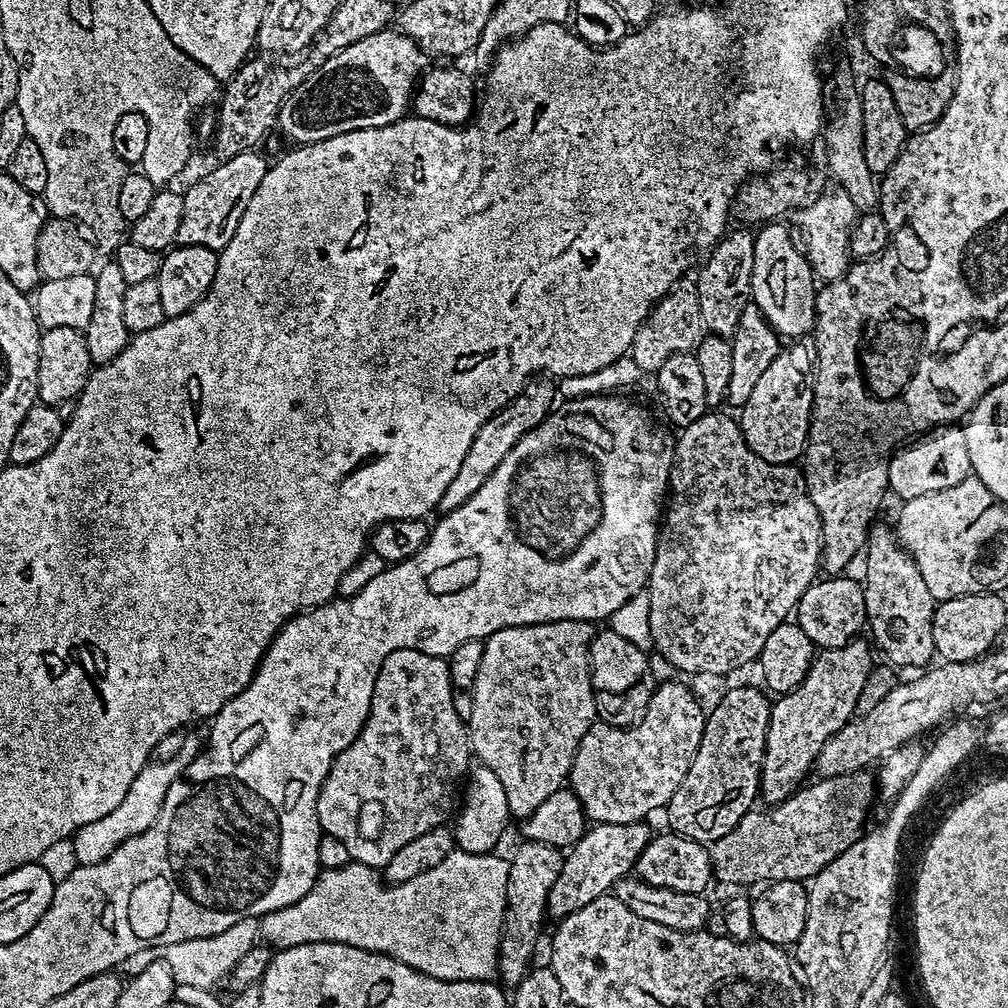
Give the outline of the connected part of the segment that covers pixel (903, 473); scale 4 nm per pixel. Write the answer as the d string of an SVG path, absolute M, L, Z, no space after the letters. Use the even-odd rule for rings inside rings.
M941 426L929 431L897 447L888 460L888 486L891 495L896 495L900 502L918 498L921 494L934 494L934 490L950 490L950 486L958 486L958 482L970 475L970 450L960 426Z

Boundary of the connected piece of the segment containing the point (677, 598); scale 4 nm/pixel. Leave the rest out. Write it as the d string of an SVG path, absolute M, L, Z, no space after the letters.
M709 410L705 412L702 418L698 418L698 422L690 422L690 426L679 429L678 435L674 440L674 451L672 454L672 469L668 475L668 492L670 495L666 500L666 507L662 512L662 523L660 525L659 533L656 537L656 553L654 554L654 566L650 570L648 575L648 583L646 585L646 591L650 598L650 634L652 635L652 642L655 651L660 651L674 667L680 672L685 674L691 674L698 671L706 671L707 673L722 674L728 670L733 670L736 666L741 666L742 662L750 662L757 659L762 650L762 645L766 643L766 638L770 638L770 634L773 630L778 630L780 624L785 623L795 613L796 603L802 598L802 594L807 590L809 586L817 579L818 573L822 568L822 549L824 547L824 527L820 521L820 515L818 510L814 506L814 502L810 502L810 494L808 493L808 487L804 481L804 473L796 464L775 464L774 462L766 462L762 458L758 458L758 454L754 454L754 450L750 450L750 446L746 446L744 441L744 435L740 432L740 425L735 419L732 420L728 416L723 416L723 411Z

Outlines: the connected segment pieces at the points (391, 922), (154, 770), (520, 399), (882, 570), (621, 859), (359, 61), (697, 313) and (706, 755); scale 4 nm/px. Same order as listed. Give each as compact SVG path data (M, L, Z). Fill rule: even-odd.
M457 850L448 855L446 862L438 862L438 866L434 866L430 870L418 874L418 878L410 878L401 884L385 883L381 873L377 871L377 869L366 866L365 864L353 862L346 866L342 866L341 868L332 868L332 876L328 876L328 892L348 892L348 896L309 896L308 894L305 894L302 898L298 898L298 902L294 902L282 910L268 912L264 916L259 917L259 919L251 916L242 922L234 922L234 926L230 926L230 930L222 930L222 934L214 934L213 936L202 938L198 942L198 948L200 948L200 965L197 966L196 972L177 971L177 985L215 989L217 987L216 983L218 983L219 980L220 983L227 981L229 974L234 970L234 966L238 966L238 962L246 957L246 954L252 948L256 947L259 940L276 950L289 948L290 946L298 946L299 944L309 944L310 942L334 942L335 944L345 944L346 946L358 946L362 950L381 952L383 956L392 956L398 962L402 962L406 966L410 966L414 970L426 974L430 978L438 978L439 980L492 980L498 972L500 931L504 928L506 878L508 877L508 860L505 859L505 857L502 858L496 855L497 854L493 854L492 852L470 854L469 852Z
M192 734L187 737L185 749L170 762L149 762L140 771L138 778L130 782L130 790L126 790L126 798L122 798L122 802L118 802L118 806L114 806L114 810L110 810L106 818L98 818L98 822L90 822L90 826L82 826L75 836L71 837L70 845L72 844L72 852L76 855L75 863L81 865L102 862L110 854L114 854L114 850L124 842L150 830L166 802L166 794L170 794L170 786L174 786L177 778L184 775L184 767L193 760L201 748L201 737L199 740Z
M533 378L529 380L519 396L513 398L502 410L492 415L480 427L478 434L474 434L474 442L470 442L470 450L466 450L466 458L462 458L462 466L458 466L458 474L454 474L450 486L446 486L446 494L442 494L439 511L446 513L458 510L458 506L462 506L466 498L471 498L481 488L482 482L486 482L486 478L490 478L490 474L498 470L498 462L502 462L502 458L506 458L506 454L510 454L510 450L518 446L518 438L534 430L534 426L538 426L548 417L557 400L558 388L551 379Z
M873 523L868 529L868 543L866 545L866 557L868 561L864 564L864 576L862 583L864 586L864 597L866 598L866 614L868 615L867 631L872 631L871 639L876 639L875 647L884 651L883 659L888 664L901 668L916 668L914 670L924 670L933 663L936 651L934 650L934 610L937 600L930 594L930 589L926 587L914 558L902 545L896 536L893 525Z
M644 822L593 823L583 838L573 848L567 849L558 879L554 881L554 886L550 886L547 915L559 922L582 910L582 906L590 906L594 898L609 895L614 885L635 869L642 850L646 850L654 835L653 829L648 829L648 826Z
M385 30L378 34L370 34L370 38L362 38L362 42L354 42L354 46L346 46L346 50L322 62L322 66L315 68L288 95L280 107L279 131L284 131L293 140L293 145L303 146L319 140L329 140L350 130L390 126L409 115L412 93L415 92L416 85L429 64L430 60L424 49L405 32Z
M681 278L652 307L652 313L644 319L638 334L634 334L630 355L646 374L654 374L662 366L662 362L666 362L666 358L670 358L670 354L692 352L705 334L702 309L698 307L696 281L692 278Z
M750 686L731 690L714 711L706 716L704 733L690 762L690 770L686 770L686 778L682 778L678 790L674 790L666 805L668 824L672 827L669 829L675 835L711 846L718 838L730 834L730 830L742 822L744 815L753 811L755 804L752 803L760 796L760 767L766 754L766 734L772 713L772 704L767 698L761 689Z

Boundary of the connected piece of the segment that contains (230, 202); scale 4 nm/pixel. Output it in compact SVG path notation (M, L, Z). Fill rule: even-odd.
M260 150L234 154L234 158L221 160L205 174L201 180L196 180L188 189L183 189L184 217L182 226L178 228L180 244L190 246L206 246L222 250L238 234L238 222L242 222L242 214L246 214L246 206L250 206L250 198L254 198L254 190L266 178L270 160L260 153Z

